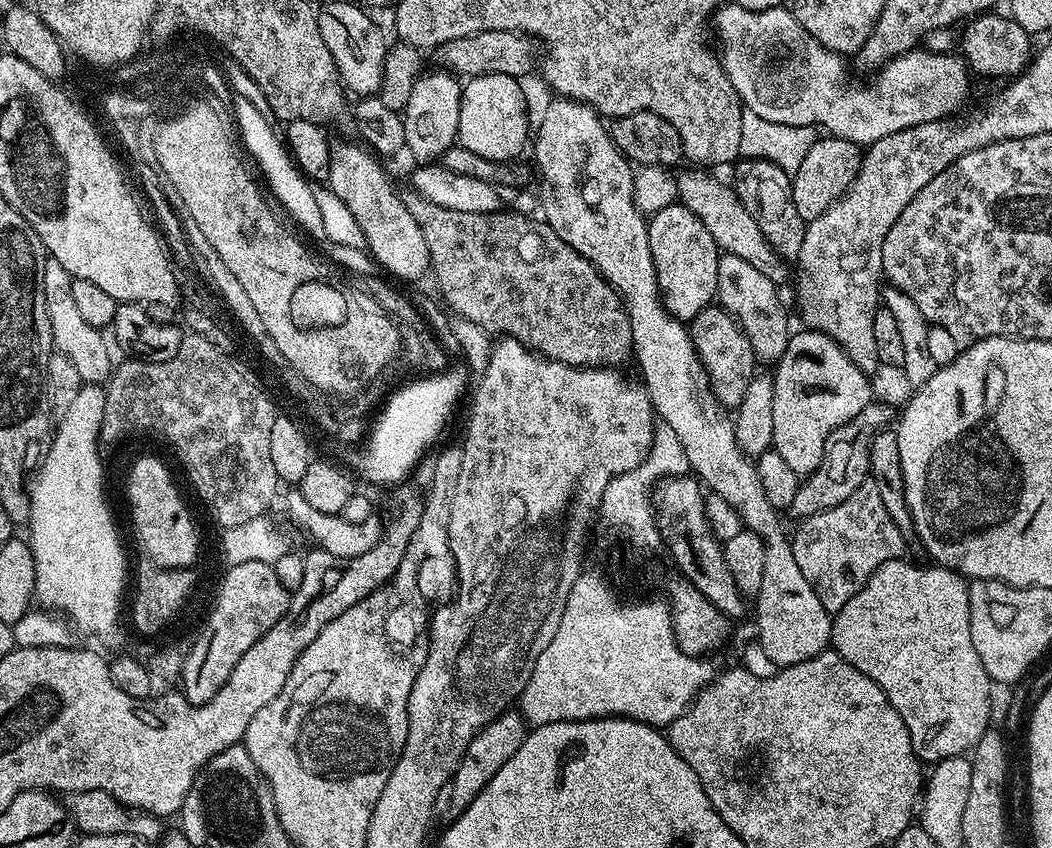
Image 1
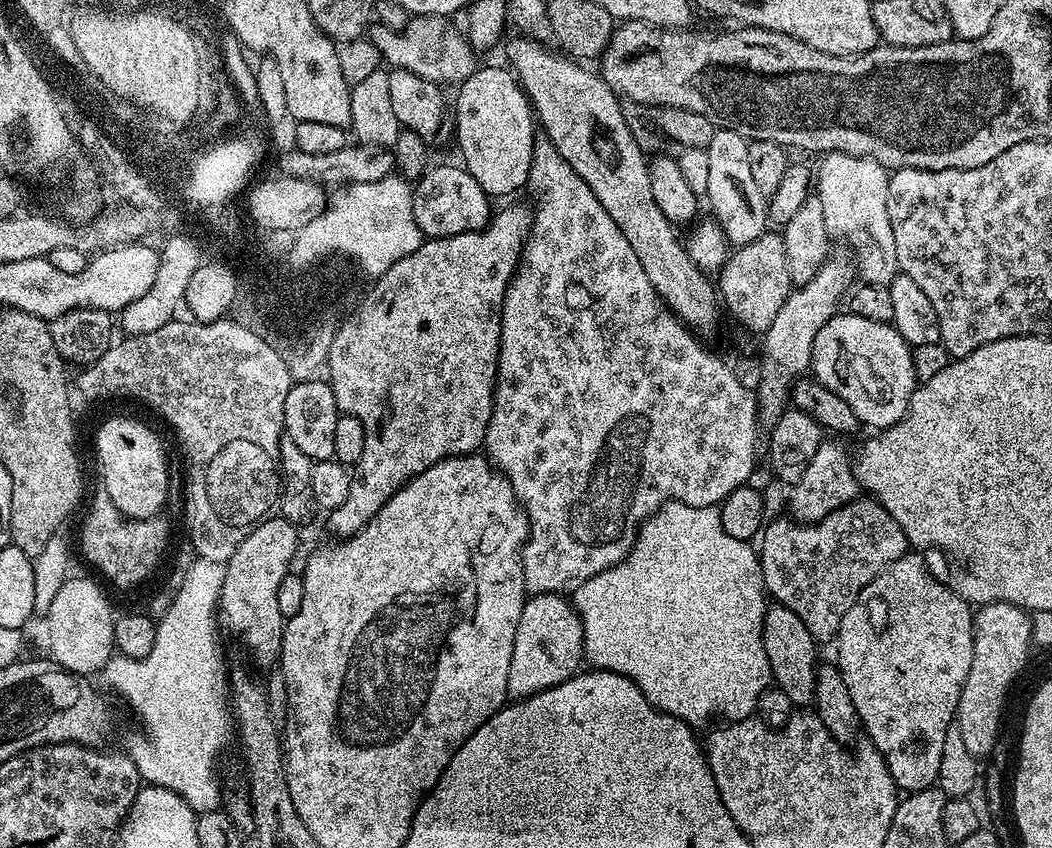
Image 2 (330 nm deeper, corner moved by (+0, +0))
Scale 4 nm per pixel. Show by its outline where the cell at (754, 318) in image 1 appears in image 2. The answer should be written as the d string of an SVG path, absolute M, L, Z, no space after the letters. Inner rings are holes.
M716 128L712 133L707 146L708 153L708 181L706 182L706 208L709 208L711 219L724 231L724 236L728 239L729 245L739 246L754 242L769 227L768 200L760 191L750 171L748 158L748 140L742 134L738 134L729 128Z

